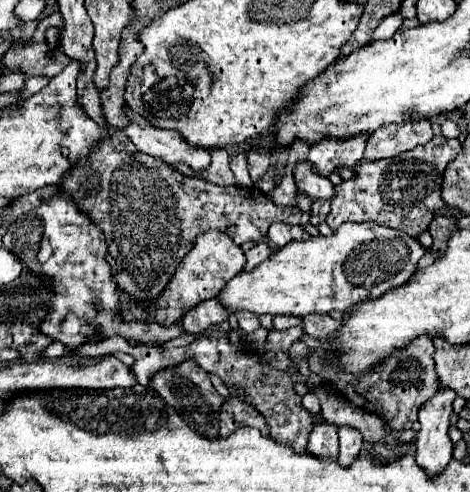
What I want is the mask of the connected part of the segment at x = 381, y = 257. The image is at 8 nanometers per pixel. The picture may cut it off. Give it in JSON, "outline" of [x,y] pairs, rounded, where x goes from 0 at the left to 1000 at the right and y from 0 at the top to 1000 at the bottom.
{"outline":[[[732,453],[706,482],[672,478],[660,482],[655,490],[626,490],[591,506],[579,522],[557,530],[540,551],[506,555],[472,583],[472,596],[464,596],[464,612],[485,632],[532,632],[540,640],[570,636],[579,644],[583,640],[647,644],[655,636],[702,636],[711,628],[732,636],[745,632],[757,616],[779,612],[783,604],[809,604],[821,591],[860,579],[881,559],[881,547],[902,514],[906,510],[889,494],[889,486],[868,482],[855,470],[838,470],[804,453]]]}

